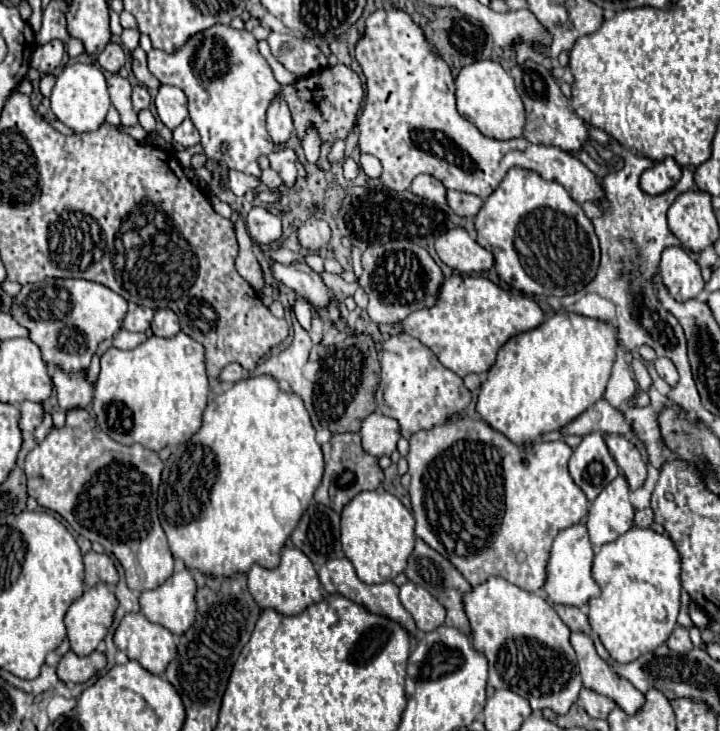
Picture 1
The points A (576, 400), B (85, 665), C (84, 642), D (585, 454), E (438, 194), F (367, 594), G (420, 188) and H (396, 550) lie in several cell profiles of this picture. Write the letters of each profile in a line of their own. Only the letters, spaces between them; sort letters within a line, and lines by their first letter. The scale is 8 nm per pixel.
A
B
C
D
E G
F
H

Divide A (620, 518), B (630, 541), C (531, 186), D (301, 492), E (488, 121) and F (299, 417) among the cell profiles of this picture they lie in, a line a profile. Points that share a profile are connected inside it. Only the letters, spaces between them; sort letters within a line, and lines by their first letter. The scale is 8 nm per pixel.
A
B
C
D F
E

